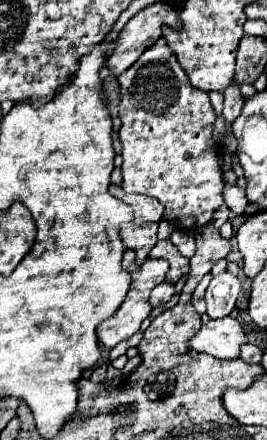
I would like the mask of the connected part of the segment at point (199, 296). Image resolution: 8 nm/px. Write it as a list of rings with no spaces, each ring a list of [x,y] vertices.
[[[210,274],[208,276],[204,276],[202,278],[202,282],[196,286],[196,290],[194,290],[194,298],[192,298],[192,302],[194,302],[194,306],[196,306],[196,310],[200,312],[200,314],[204,314],[206,312],[206,304],[204,304],[204,290],[206,290],[206,286],[208,286],[208,282],[210,282]]]

